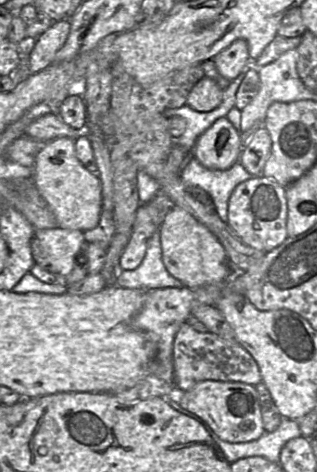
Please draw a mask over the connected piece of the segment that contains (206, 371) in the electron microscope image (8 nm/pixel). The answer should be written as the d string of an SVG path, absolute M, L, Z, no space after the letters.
M184 322L178 330L173 347L174 383L178 394L188 391L197 383L213 380L223 382L242 382L255 386L261 382L257 363L236 339L227 340L220 336L201 332Z

